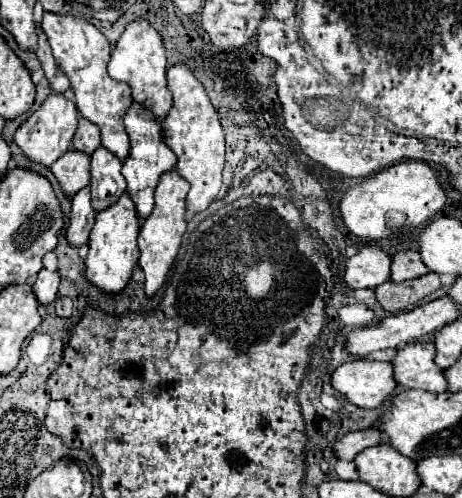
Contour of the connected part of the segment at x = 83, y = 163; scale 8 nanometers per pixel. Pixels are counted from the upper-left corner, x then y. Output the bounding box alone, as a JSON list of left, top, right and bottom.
[51,148,91,196]

